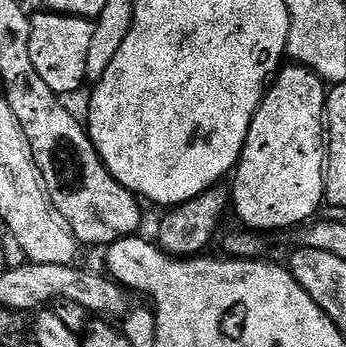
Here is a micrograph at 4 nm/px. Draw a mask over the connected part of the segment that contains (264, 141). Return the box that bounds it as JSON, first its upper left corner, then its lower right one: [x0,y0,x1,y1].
[232,62,327,234]

